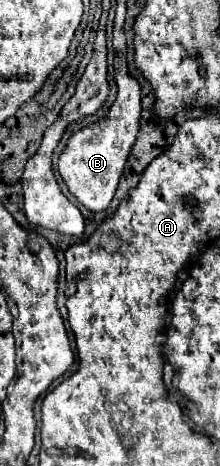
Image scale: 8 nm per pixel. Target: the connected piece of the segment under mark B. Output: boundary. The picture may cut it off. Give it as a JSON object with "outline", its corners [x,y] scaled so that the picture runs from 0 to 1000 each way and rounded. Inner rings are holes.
{"outline":[[[527,103],[527,176],[536,176],[536,206],[500,232],[500,245],[455,262],[327,288],[300,322],[264,343],[264,365],[309,399],[309,408],[418,455],[464,455],[491,446],[527,399],[555,382],[573,343],[600,326],[636,279],[636,176],[582,159],[573,142],[573,103]]]}

